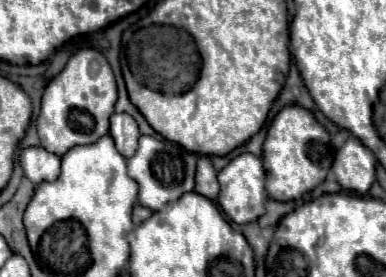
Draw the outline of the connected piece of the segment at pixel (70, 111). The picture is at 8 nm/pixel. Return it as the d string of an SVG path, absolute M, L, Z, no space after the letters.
M82 48L74 52L64 70L46 86L42 96L42 110L36 122L40 142L46 150L62 156L78 144L92 144L108 134L108 118L114 112L118 98L114 74L100 50Z

